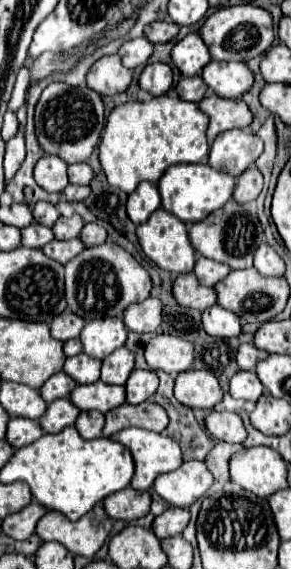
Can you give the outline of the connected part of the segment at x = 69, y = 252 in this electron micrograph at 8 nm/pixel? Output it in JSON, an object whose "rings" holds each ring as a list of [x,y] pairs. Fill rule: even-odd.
{"rings":[[[53,239],[51,243],[47,243],[43,247],[43,253],[59,263],[67,263],[71,261],[73,257],[77,257],[81,251],[85,249],[85,245],[81,243],[81,239],[71,239],[71,241],[59,241],[59,239]]]}

